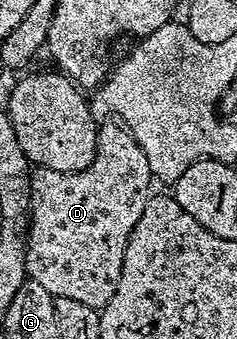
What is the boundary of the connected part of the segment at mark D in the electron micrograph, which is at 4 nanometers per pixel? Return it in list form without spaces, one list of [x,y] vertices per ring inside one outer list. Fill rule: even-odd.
[[[103,122],[98,128],[96,157],[83,171],[30,171],[30,209],[26,229],[26,274],[36,285],[48,289],[55,299],[72,297],[83,305],[101,309],[112,301],[112,293],[120,285],[120,269],[124,269],[124,249],[128,237],[144,213],[144,205],[152,194],[152,176],[144,149],[136,145],[134,134],[117,122]]]

